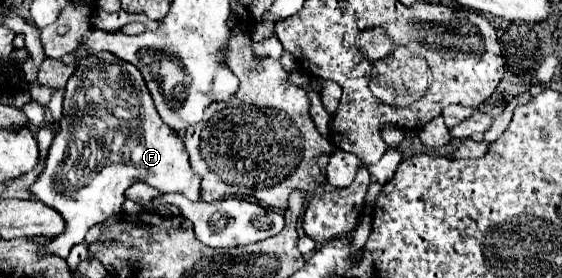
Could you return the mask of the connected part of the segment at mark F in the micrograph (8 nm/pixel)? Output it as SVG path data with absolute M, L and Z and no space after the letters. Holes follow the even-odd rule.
M102 51L102 55L88 55L80 59L74 75L68 79L66 85L64 115L66 117L60 121L60 133L54 137L52 147L48 151L46 169L42 171L38 181L30 187L32 197L60 211L60 215L64 215L68 225L64 235L58 235L54 241L42 248L40 252L42 255L68 257L70 247L74 243L84 241L84 235L92 225L102 223L114 213L120 213L120 207L124 203L124 191L136 181L147 183L158 189L160 193L182 193L190 201L200 201L200 177L190 167L182 139L170 127L166 127L166 123L156 113L146 83L140 71L132 63L126 63L124 59L108 51ZM92 101L100 109L92 109Z

